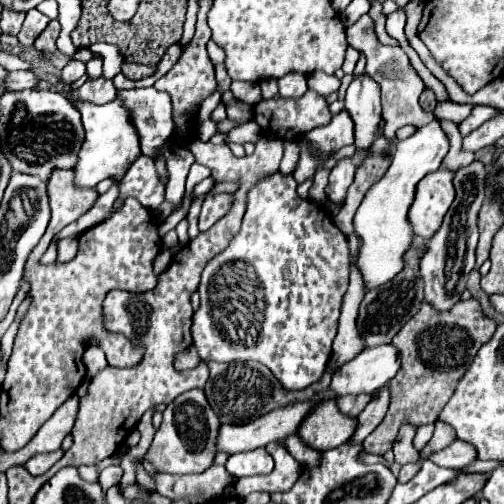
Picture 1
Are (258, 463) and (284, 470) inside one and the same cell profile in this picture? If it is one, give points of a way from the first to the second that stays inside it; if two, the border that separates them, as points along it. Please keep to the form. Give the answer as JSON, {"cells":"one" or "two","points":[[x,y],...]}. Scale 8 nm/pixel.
{"cells":"two","points":[[237,478],[252,477],[272,472],[275,466],[274,459],[268,454],[266,447]]}

